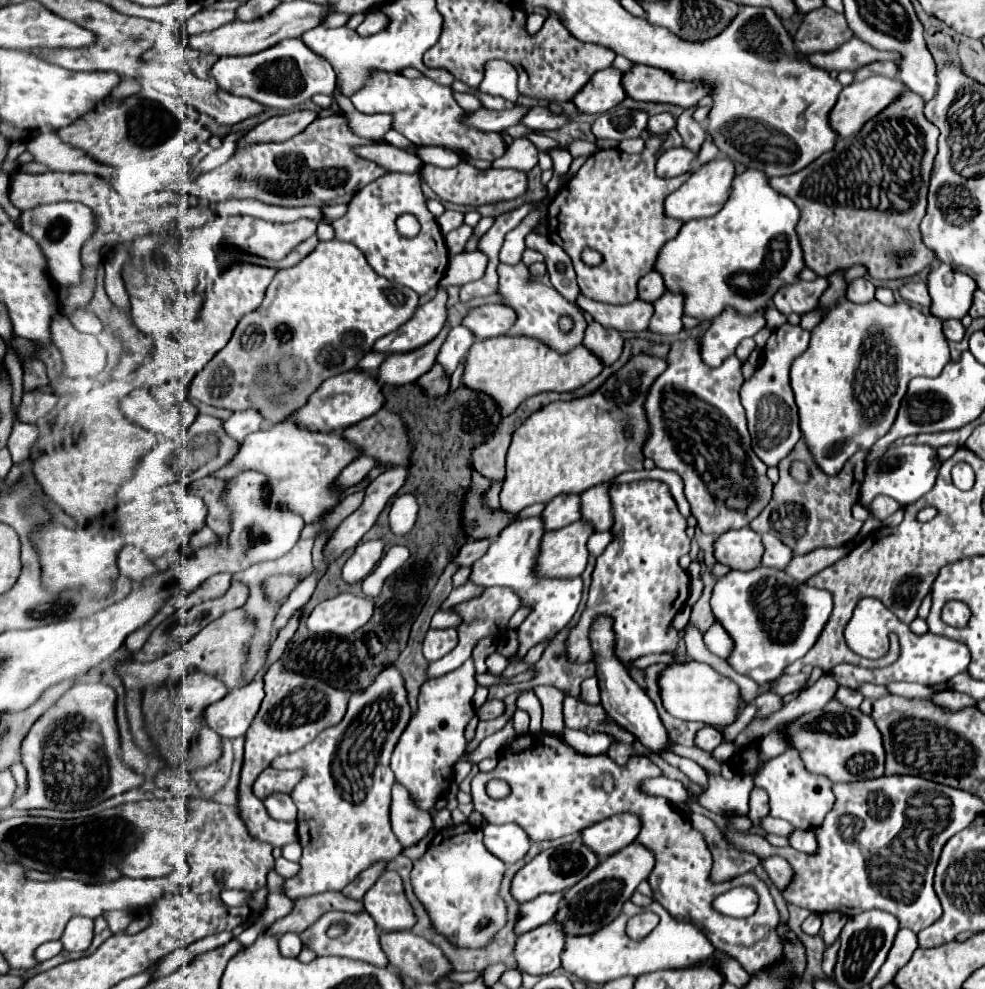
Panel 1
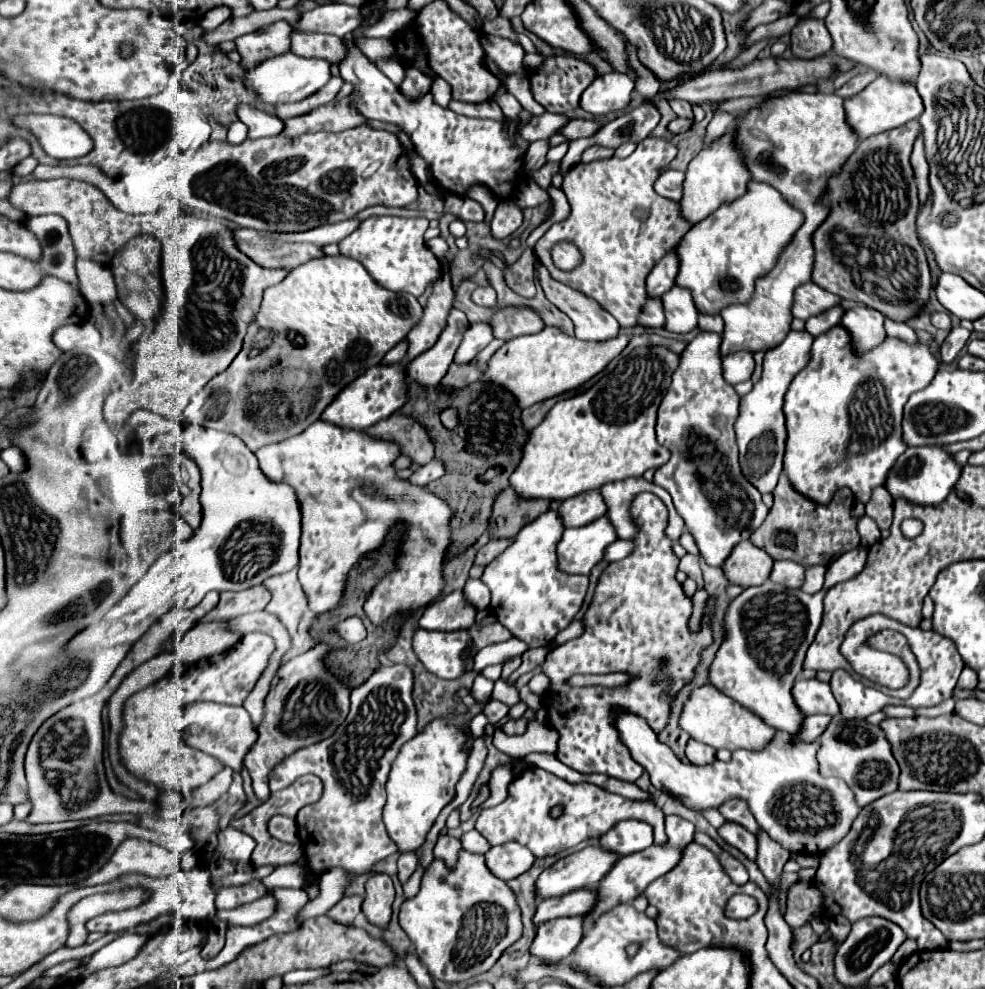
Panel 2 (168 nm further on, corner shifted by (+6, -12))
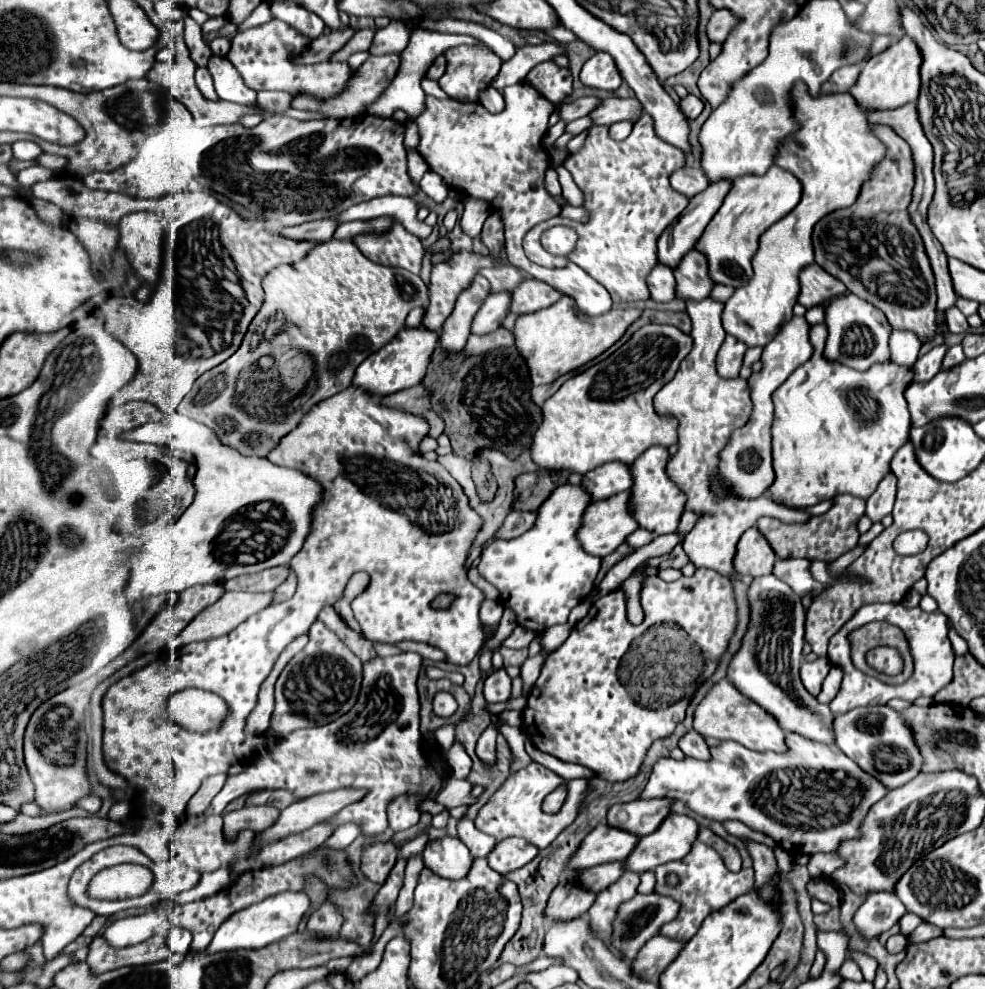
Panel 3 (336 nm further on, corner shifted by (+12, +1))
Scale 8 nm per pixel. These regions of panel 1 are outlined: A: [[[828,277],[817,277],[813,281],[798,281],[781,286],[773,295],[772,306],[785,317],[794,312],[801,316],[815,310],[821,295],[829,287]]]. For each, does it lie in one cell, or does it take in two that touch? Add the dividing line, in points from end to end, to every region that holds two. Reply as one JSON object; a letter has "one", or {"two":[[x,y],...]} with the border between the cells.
{"A":"one"}

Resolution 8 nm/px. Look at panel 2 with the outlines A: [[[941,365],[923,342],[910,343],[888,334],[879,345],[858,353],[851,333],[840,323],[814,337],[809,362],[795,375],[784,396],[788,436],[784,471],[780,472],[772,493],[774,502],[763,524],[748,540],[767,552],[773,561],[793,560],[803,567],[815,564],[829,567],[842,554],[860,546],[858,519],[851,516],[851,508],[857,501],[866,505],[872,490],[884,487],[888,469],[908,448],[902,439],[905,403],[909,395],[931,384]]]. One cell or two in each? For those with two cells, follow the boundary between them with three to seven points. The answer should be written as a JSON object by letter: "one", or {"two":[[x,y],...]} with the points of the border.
{"A":{"two":[[784,470],[789,481],[815,502],[827,503],[844,486],[849,488],[857,500]]}}

